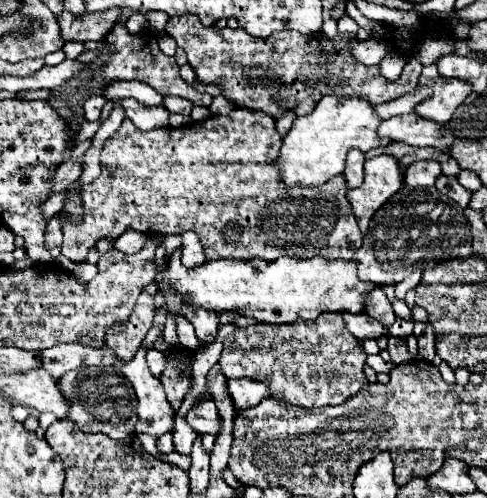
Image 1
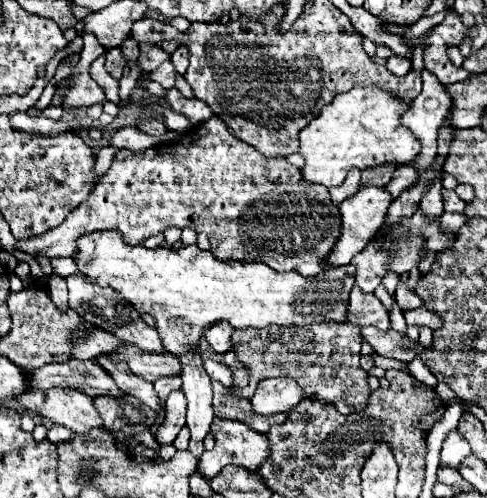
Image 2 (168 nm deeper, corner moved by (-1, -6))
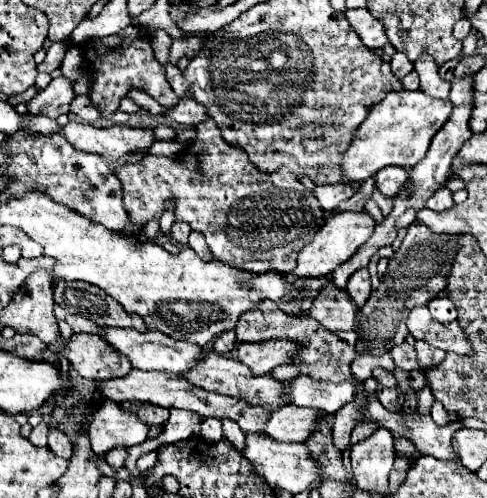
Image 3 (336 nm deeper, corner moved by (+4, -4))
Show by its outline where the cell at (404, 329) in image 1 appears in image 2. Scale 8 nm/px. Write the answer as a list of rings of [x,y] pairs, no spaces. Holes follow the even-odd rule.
[[[425,308],[407,310],[405,312],[405,320],[407,320],[407,326],[429,326],[431,330],[441,326],[441,320],[437,316],[433,316],[431,312],[427,312]]]

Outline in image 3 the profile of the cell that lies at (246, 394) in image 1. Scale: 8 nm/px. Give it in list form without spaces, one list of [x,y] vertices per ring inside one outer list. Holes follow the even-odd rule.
[[[302,374],[290,380],[290,390],[286,392],[286,396],[290,398],[290,404],[296,406],[338,412],[358,396],[358,388],[354,382],[318,382]]]

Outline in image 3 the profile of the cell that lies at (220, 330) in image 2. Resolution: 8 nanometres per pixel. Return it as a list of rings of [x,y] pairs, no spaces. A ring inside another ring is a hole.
[[[228,330],[228,332],[222,332],[216,340],[214,340],[214,350],[218,354],[228,354],[236,348],[236,334],[234,330]]]

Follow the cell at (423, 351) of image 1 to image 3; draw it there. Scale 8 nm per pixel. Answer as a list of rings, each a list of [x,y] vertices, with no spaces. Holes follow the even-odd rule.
[[[424,388],[418,392],[418,414],[430,414],[430,406],[434,402],[434,396],[430,388]]]

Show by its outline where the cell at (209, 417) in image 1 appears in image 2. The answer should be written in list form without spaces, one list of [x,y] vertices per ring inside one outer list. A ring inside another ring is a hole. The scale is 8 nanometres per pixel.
[[[213,418],[211,422],[211,434],[215,438],[215,444],[217,448],[213,448],[211,452],[205,452],[199,460],[199,472],[205,476],[205,478],[215,478],[225,466],[229,464],[235,464],[235,466],[243,466],[251,472],[257,472],[259,466],[267,460],[269,456],[269,446],[265,444],[265,436],[247,428],[243,422],[237,422],[237,420],[225,420],[225,418]]]

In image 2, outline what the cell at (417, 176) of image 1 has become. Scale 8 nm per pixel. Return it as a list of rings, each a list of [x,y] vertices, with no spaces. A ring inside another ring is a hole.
[[[399,166],[393,174],[393,180],[387,184],[389,192],[393,198],[401,196],[405,190],[409,190],[413,184],[417,182],[417,172],[413,170],[413,166]]]

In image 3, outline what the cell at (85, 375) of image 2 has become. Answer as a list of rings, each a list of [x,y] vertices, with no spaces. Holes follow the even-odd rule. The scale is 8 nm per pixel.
[[[132,370],[128,376],[114,378],[114,380],[104,380],[104,382],[100,382],[100,386],[104,386],[104,394],[108,394],[108,400],[114,400],[118,404],[122,404],[126,400],[140,400],[140,402],[150,402],[150,404],[162,406],[162,408],[182,408],[182,410],[190,410],[190,412],[196,412],[196,414],[206,416],[206,418],[208,416],[212,416],[212,418],[230,418],[230,420],[238,422],[238,426],[246,434],[266,434],[264,426],[266,426],[268,416],[270,416],[270,412],[266,408],[250,406],[242,398],[212,394],[204,388],[198,388],[198,386],[190,384],[180,374],[156,372],[156,370],[150,370],[150,372]]]

